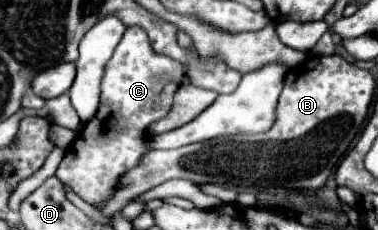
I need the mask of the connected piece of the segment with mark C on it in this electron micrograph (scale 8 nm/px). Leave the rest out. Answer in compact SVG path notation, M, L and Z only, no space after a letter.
M127 27L123 39L119 41L113 57L109 59L109 63L105 67L105 75L101 81L101 103L99 103L97 115L89 123L85 123L81 135L69 145L69 151L61 159L61 163L55 171L55 177L59 181L63 181L65 185L69 185L89 205L97 205L97 207L105 205L115 195L115 191L119 187L119 177L125 175L129 169L137 167L141 157L151 151L147 147L147 141L149 141L147 127L151 123L163 119L171 111L173 95L179 89L183 77L185 77L183 63L173 61L163 55L157 55L151 49L149 37L145 35L145 31L141 27Z

